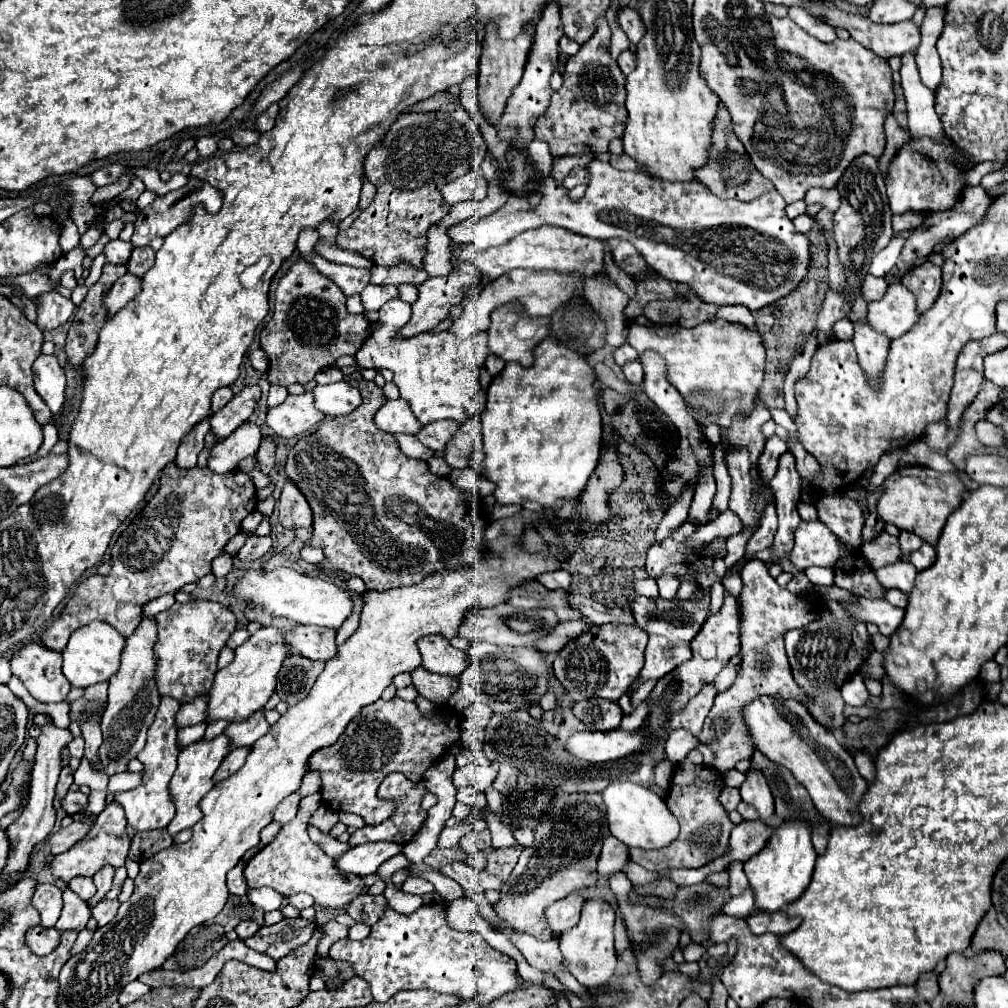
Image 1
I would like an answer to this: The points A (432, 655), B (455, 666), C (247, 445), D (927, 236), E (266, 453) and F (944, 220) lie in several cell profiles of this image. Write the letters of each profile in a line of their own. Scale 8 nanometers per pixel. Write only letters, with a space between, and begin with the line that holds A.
A B
C
D F
E

